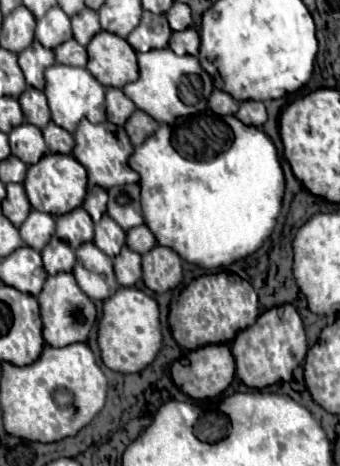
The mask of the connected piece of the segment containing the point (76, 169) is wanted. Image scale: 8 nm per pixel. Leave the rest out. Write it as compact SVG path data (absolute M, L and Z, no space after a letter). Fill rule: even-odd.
M45 154L35 166L27 170L27 178L23 186L35 210L59 218L81 206L85 198L85 190L87 190L87 172L71 154L67 156L65 154Z

